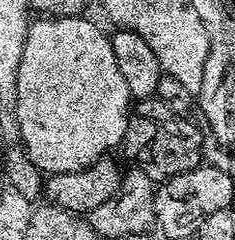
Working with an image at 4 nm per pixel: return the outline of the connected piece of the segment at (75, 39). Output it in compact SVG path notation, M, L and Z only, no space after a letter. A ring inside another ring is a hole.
M58 16L56 18L37 18L30 23L29 33L23 46L23 58L19 62L19 74L17 75L17 130L20 143L23 145L26 155L31 163L45 174L77 173L91 167L95 161L102 159L113 147L120 145L125 139L127 122L131 115L131 97L127 90L127 82L123 82L123 74L119 74L119 62L115 62L115 50L112 39L104 36L89 18L80 16Z

